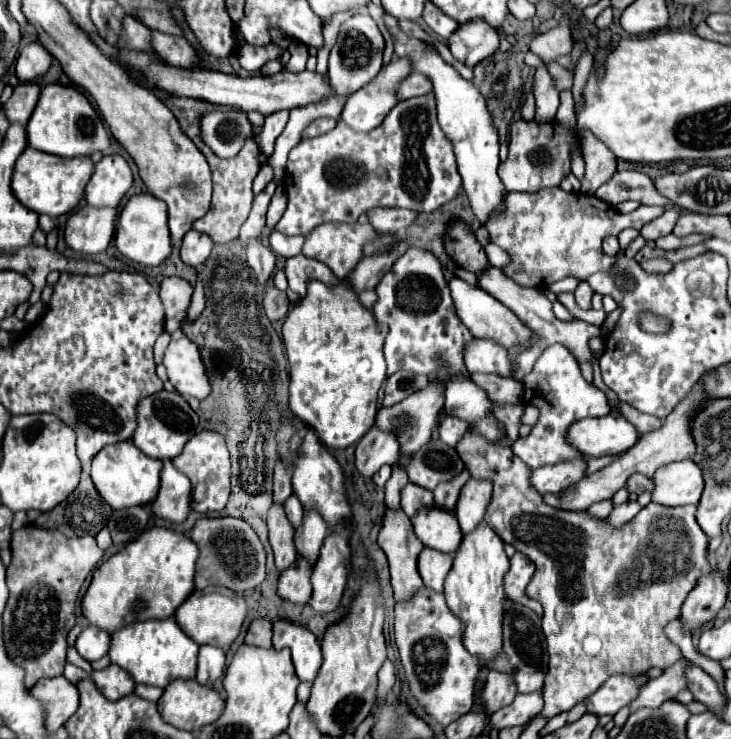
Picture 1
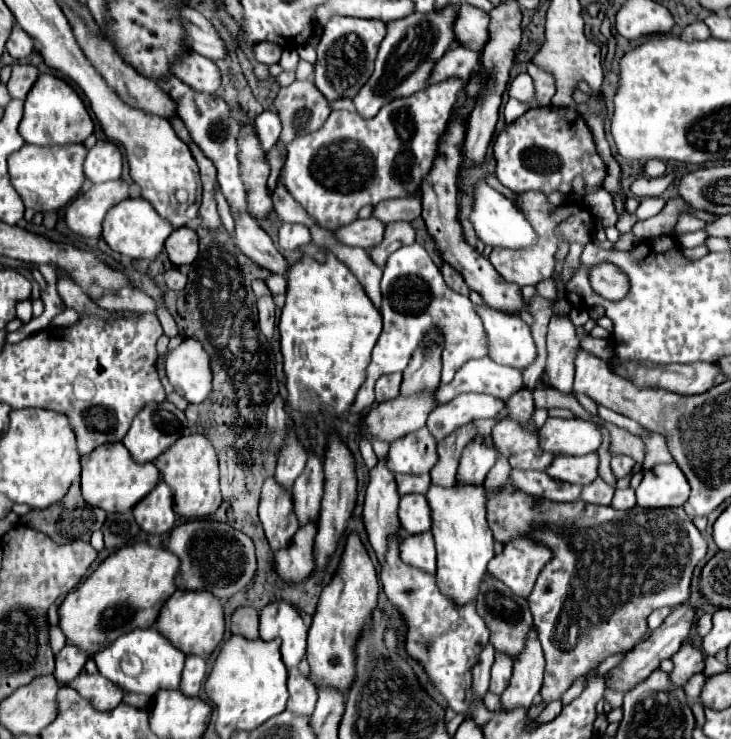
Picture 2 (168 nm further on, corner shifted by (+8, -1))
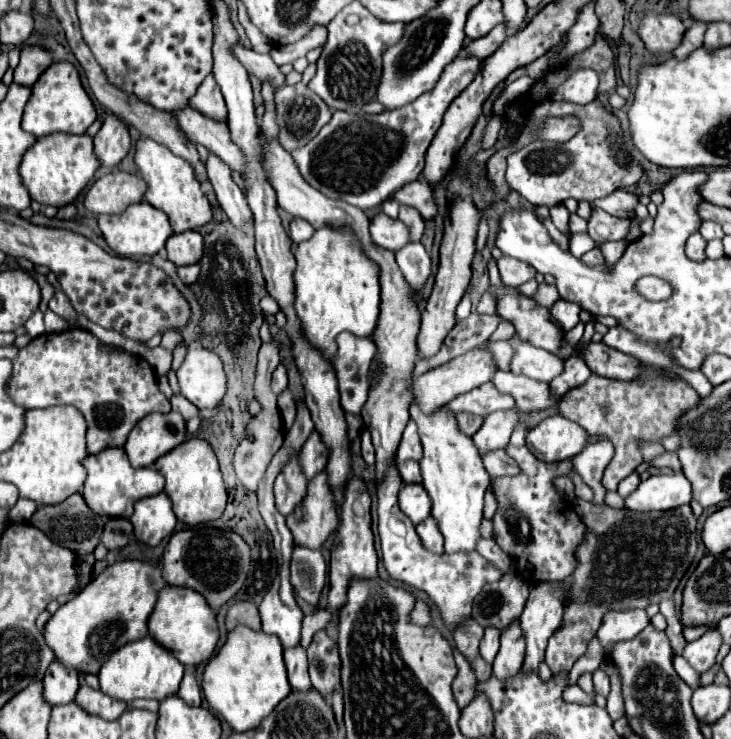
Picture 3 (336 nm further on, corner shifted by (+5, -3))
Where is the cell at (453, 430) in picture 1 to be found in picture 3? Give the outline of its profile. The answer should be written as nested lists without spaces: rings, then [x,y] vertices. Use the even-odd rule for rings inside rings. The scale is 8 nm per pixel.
[[[486,382],[480,388],[474,388],[462,396],[458,396],[456,400],[448,402],[444,408],[454,414],[470,412],[470,414],[478,414],[478,416],[488,416],[496,410],[512,410],[514,400],[508,394],[496,392],[496,388],[492,388],[492,384]]]

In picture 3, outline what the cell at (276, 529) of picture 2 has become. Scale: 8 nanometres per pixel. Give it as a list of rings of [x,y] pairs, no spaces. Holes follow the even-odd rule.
[[[294,456],[290,464],[284,466],[284,470],[278,474],[274,482],[276,510],[282,516],[292,514],[294,508],[302,504],[302,500],[306,498],[306,488],[308,488],[308,482],[304,480],[304,474],[300,472],[300,466],[298,466],[298,458]]]

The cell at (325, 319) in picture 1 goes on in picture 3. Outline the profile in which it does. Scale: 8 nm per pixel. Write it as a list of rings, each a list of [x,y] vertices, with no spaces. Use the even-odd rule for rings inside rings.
[[[320,228],[314,232],[314,236],[306,242],[300,242],[296,246],[296,270],[294,270],[294,284],[296,284],[296,300],[294,310],[300,320],[302,336],[308,340],[308,344],[314,350],[320,350],[322,356],[330,362],[334,362],[338,344],[336,336],[340,332],[350,332],[358,338],[370,338],[378,324],[380,314],[380,284],[376,280],[376,264],[368,260],[356,244],[352,244],[352,236],[348,232],[332,232],[332,228]]]

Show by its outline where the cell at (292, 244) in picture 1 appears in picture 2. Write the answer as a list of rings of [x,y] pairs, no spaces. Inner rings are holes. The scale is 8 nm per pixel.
[[[283,224],[279,230],[279,246],[283,250],[295,250],[311,242],[311,234],[303,224]]]

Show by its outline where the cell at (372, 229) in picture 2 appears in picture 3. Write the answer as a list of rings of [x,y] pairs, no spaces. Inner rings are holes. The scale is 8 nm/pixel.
[[[376,214],[370,220],[370,236],[376,244],[382,248],[388,248],[392,252],[400,250],[408,244],[408,228],[400,220],[388,218],[386,214]]]

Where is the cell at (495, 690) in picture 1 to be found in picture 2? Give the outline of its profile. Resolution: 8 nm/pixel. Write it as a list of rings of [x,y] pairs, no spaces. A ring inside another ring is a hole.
[[[495,654],[495,664],[491,666],[491,692],[501,694],[509,680],[511,680],[511,668],[513,662],[509,662],[509,658],[505,658],[505,654]]]

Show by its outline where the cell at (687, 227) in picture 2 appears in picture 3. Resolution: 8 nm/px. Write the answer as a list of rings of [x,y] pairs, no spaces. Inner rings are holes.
[[[694,232],[686,242],[686,256],[692,260],[704,260],[706,258],[704,248],[706,248],[706,240],[698,232]]]

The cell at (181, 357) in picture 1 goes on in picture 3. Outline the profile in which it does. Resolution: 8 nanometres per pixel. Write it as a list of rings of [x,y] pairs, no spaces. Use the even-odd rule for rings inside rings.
[[[188,348],[176,376],[182,396],[196,408],[216,408],[226,394],[226,374],[220,358],[212,350]]]

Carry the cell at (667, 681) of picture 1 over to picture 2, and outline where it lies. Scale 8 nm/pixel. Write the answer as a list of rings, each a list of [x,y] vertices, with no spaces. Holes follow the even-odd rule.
[[[683,644],[683,646],[677,650],[677,654],[673,654],[671,660],[673,660],[675,668],[673,668],[673,672],[669,674],[669,678],[671,678],[671,682],[677,684],[677,686],[685,686],[685,682],[687,682],[693,674],[703,672],[703,668],[705,668],[705,656],[703,656],[703,652],[701,652],[697,646],[693,646],[693,644]]]

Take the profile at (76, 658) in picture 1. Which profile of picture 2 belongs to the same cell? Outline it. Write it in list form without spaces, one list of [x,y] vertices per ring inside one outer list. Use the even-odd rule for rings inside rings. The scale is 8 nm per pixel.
[[[145,542],[115,550],[99,568],[59,606],[59,627],[50,625],[49,643],[54,654],[67,644],[93,656],[97,650],[115,642],[121,634],[137,626],[153,626],[159,612],[151,612],[157,602],[165,602],[175,590],[179,560],[165,548],[153,548]],[[61,628],[61,629],[60,629]],[[63,630],[63,632],[62,632]],[[65,634],[65,635],[64,635]]]

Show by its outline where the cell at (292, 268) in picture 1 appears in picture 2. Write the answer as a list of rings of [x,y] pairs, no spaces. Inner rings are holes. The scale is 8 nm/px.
[[[237,214],[233,216],[233,220],[235,220],[235,242],[239,250],[259,266],[285,276],[289,270],[285,258],[279,254],[267,232],[255,222],[255,218],[251,218],[249,214]]]

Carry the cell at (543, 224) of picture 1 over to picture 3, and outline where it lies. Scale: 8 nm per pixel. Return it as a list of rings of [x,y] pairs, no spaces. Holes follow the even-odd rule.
[[[506,254],[498,260],[498,268],[500,268],[500,278],[506,286],[522,286],[524,282],[536,278],[534,266],[520,262],[520,260],[506,256]]]

